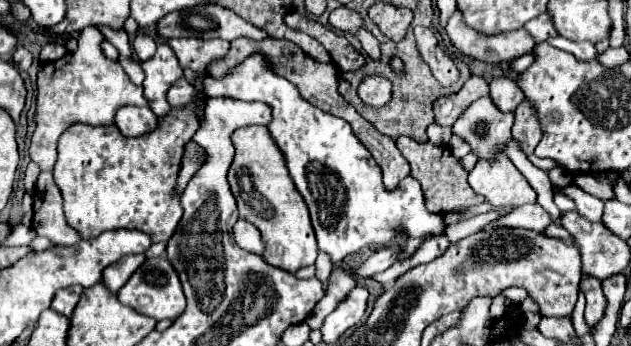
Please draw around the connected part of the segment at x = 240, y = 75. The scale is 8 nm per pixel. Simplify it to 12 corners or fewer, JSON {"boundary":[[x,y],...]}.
{"boundary":[[252,53],[208,97],[270,105],[270,137],[332,263],[444,233],[406,177],[386,191],[350,125]]}

